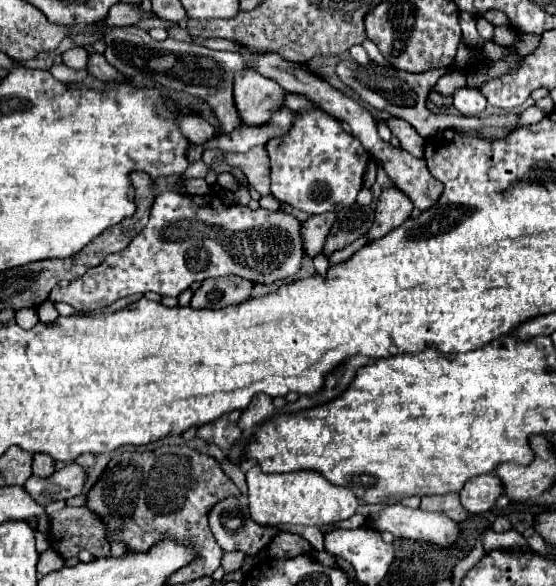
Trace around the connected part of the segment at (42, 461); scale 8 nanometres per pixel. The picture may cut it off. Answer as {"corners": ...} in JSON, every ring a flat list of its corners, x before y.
{"corners":[[34,454,34,462,32,462,32,472,34,476,40,478,48,478,54,472,54,458,46,456,46,454]]}

